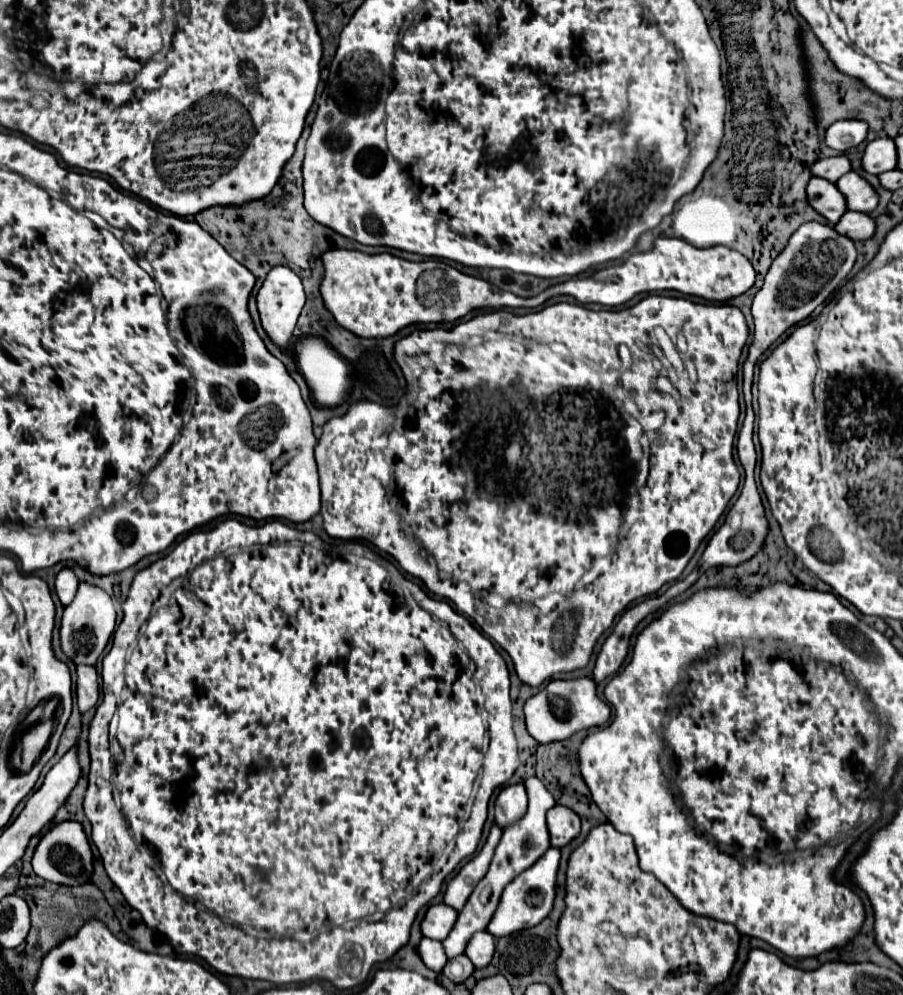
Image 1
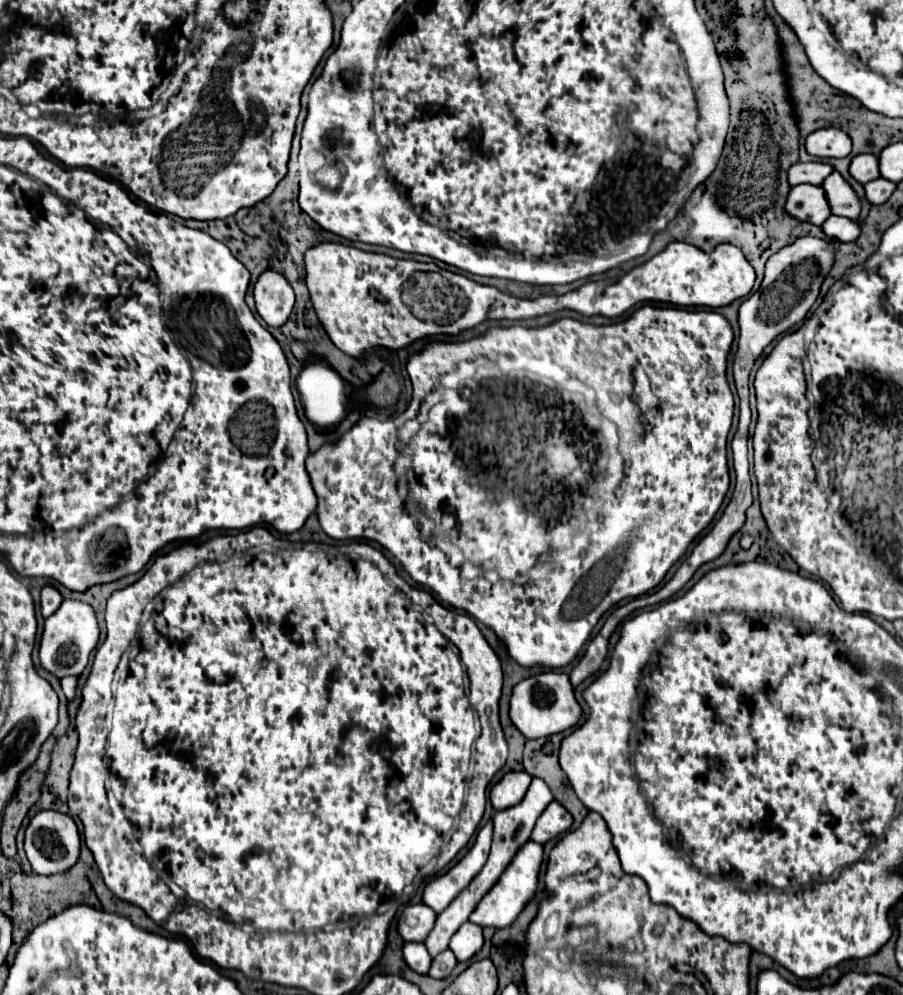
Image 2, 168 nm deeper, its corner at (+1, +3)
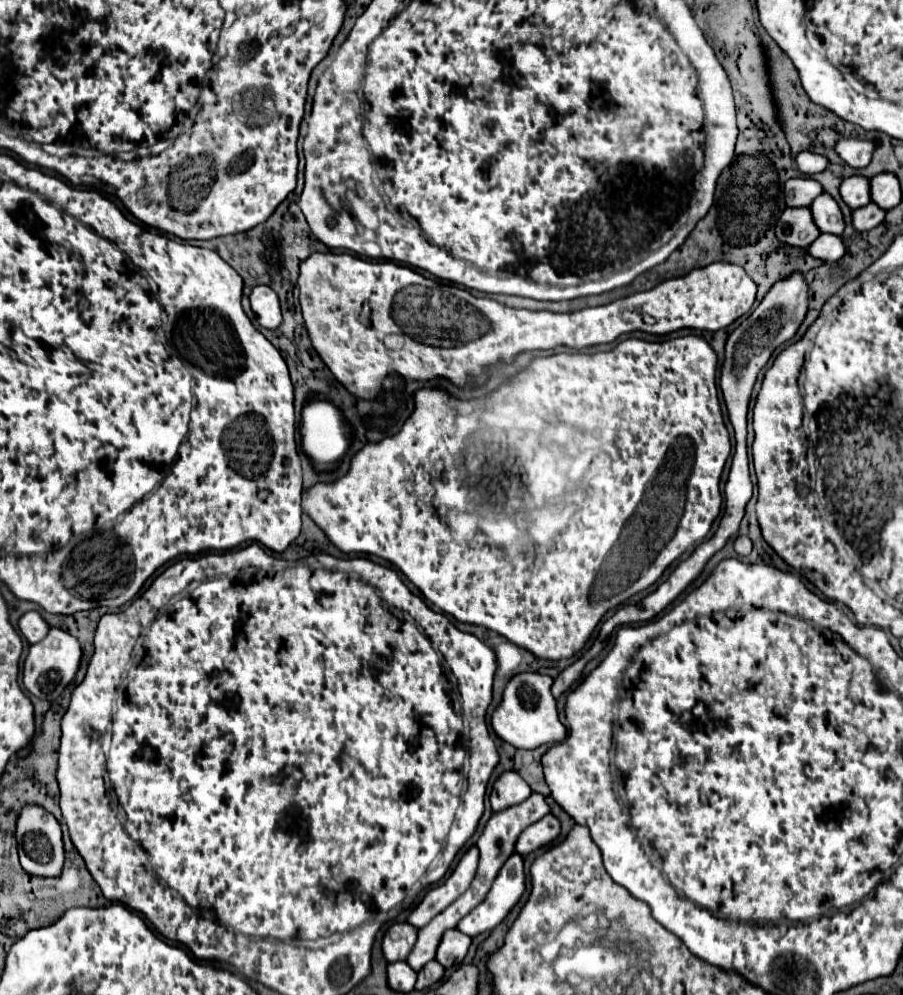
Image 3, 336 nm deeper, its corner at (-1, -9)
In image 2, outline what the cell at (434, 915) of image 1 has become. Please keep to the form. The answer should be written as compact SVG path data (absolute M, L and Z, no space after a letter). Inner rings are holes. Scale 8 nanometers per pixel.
M414 904L404 910L398 922L398 932L406 942L424 942L436 924L436 912L426 904Z

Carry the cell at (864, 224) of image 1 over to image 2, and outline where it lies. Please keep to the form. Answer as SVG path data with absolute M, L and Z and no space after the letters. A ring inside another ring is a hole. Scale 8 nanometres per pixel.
M830 216L822 224L822 230L830 240L838 240L838 242L852 242L856 240L856 236L860 236L860 224L844 216Z

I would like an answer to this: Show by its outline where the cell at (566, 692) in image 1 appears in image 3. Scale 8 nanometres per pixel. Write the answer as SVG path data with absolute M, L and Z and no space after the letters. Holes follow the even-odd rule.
M522 672L510 678L502 692L502 702L492 712L490 724L498 738L514 748L538 748L540 744L556 744L566 738L566 726L558 718L556 700L550 696L550 684L554 680L536 672Z

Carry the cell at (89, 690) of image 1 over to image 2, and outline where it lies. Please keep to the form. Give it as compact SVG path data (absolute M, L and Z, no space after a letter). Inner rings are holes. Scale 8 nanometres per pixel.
M68 676L68 678L62 678L62 688L64 688L66 698L68 698L68 700L74 700L76 690L78 690L78 676Z

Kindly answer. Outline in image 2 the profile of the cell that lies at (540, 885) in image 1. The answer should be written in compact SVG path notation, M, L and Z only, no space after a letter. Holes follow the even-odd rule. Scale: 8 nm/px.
M538 842L524 844L524 848L520 848L520 852L516 854L516 860L512 860L512 864L504 870L504 876L500 876L500 880L494 884L488 896L480 900L476 912L472 912L470 916L470 922L478 926L490 926L496 930L510 926L538 892L538 874L542 868L542 860L544 860L544 848Z

